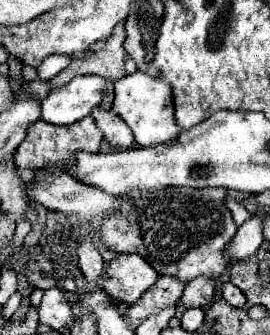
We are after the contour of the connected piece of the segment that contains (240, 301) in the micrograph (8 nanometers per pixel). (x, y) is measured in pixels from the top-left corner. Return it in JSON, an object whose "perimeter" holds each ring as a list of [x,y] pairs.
{"perimeter":[[[230,282],[222,284],[222,298],[224,298],[228,304],[232,304],[234,308],[244,308],[244,306],[246,306],[246,298],[244,298],[242,290],[236,288],[236,286],[230,284]]]}

